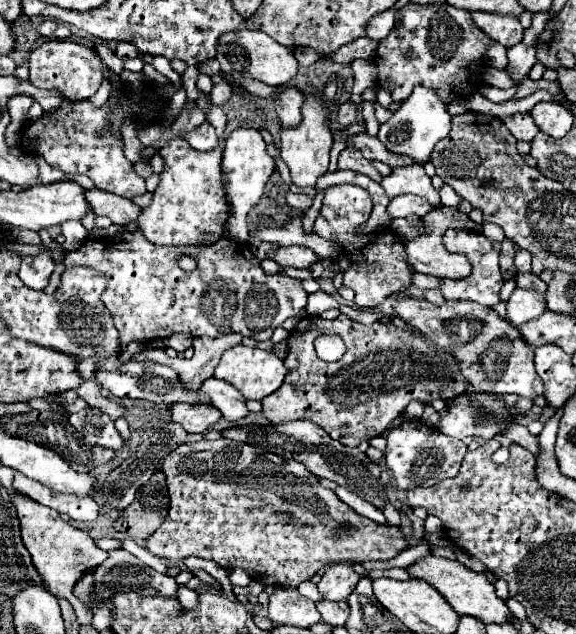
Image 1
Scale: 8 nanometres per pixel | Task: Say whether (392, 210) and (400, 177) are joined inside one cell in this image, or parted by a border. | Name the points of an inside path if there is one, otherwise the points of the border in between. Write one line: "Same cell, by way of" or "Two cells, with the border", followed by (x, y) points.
Two cells, with the border (390, 199), (403, 194), (414, 194), (431, 203), (434, 209)

